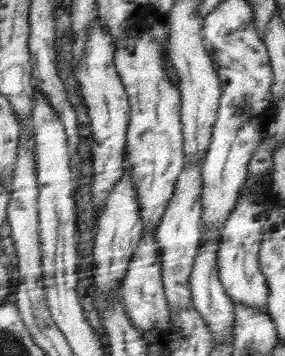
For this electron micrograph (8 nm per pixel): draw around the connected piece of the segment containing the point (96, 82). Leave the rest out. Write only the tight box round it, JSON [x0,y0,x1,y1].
[76,16,131,231]

